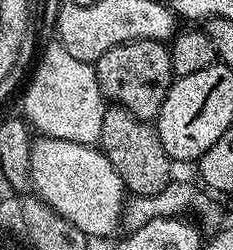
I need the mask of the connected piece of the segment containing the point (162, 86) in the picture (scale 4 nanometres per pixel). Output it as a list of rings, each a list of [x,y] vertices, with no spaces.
[[[129,40],[127,44],[112,46],[104,55],[93,63],[96,78],[100,82],[102,95],[111,105],[126,108],[137,120],[153,121],[158,115],[160,106],[175,82],[172,54],[169,47],[161,40]]]

